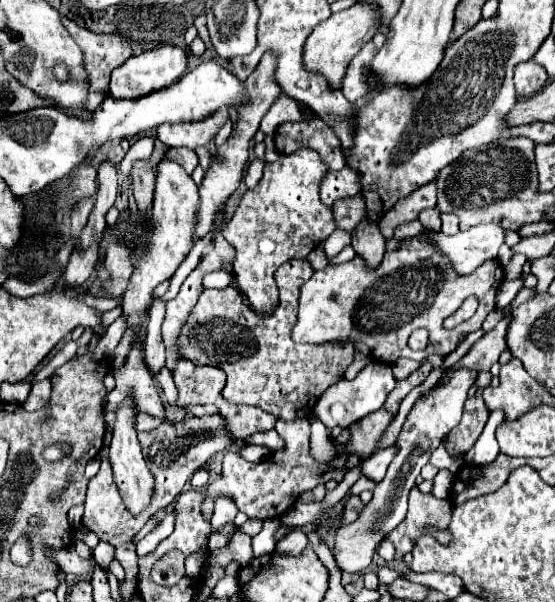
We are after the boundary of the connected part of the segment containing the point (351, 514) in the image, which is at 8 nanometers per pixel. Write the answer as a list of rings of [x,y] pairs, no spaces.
[[[353,495],[346,503],[346,512],[348,512],[348,518],[344,518],[346,512],[342,512],[342,522],[352,523],[358,518],[358,514],[363,510],[365,504],[360,500],[360,497]]]

